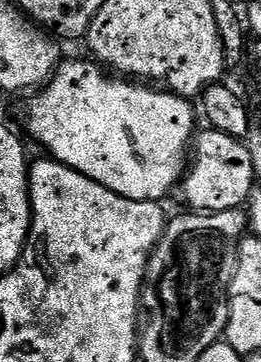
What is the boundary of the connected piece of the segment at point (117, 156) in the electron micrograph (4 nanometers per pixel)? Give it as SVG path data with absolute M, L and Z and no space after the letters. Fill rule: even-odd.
M85 58L85 60L68 60L65 59L63 63L57 67L52 79L42 88L35 96L37 96L34 100L30 101L28 104L28 132L33 136L34 139L37 140L38 143L41 144L42 147L45 148L47 155L58 161L60 164L65 164L66 166L70 166L74 170L78 170L78 174L86 174L86 178L90 178L94 182L98 182L102 186L106 186L106 190L114 190L114 194L122 194L122 198L130 198L131 200L155 200L157 202L163 201L165 198L163 196L168 196L172 192L172 187L179 185L181 181L183 181L186 175L186 165L190 160L190 145L194 140L194 133L197 131L196 128L196 112L191 108L191 103L188 103L183 97L177 97L172 93L166 90L159 90L154 86L147 86L144 84L137 84L122 78L112 78L116 80L110 80L106 75L108 75L98 64L94 63L91 59Z

